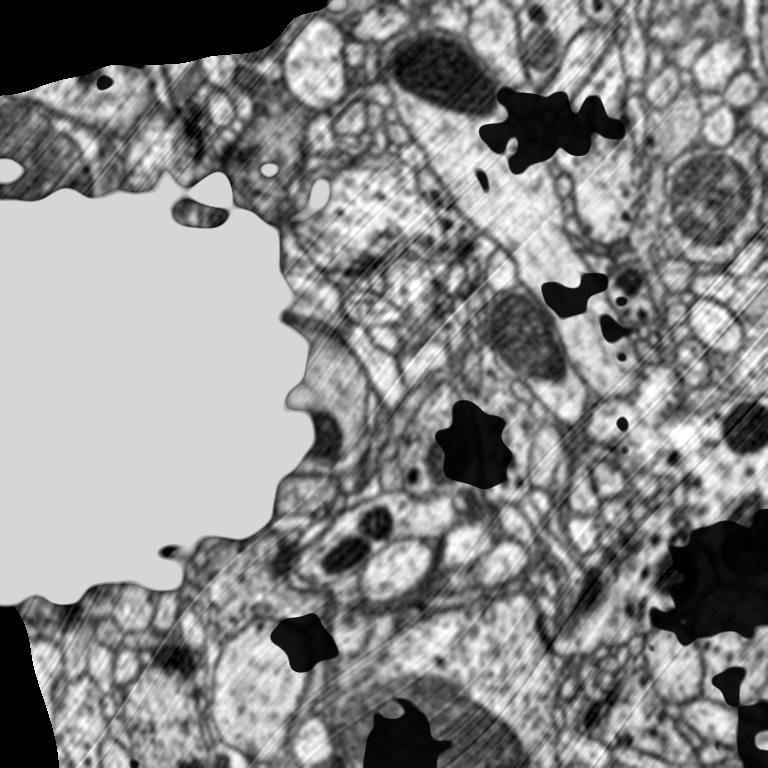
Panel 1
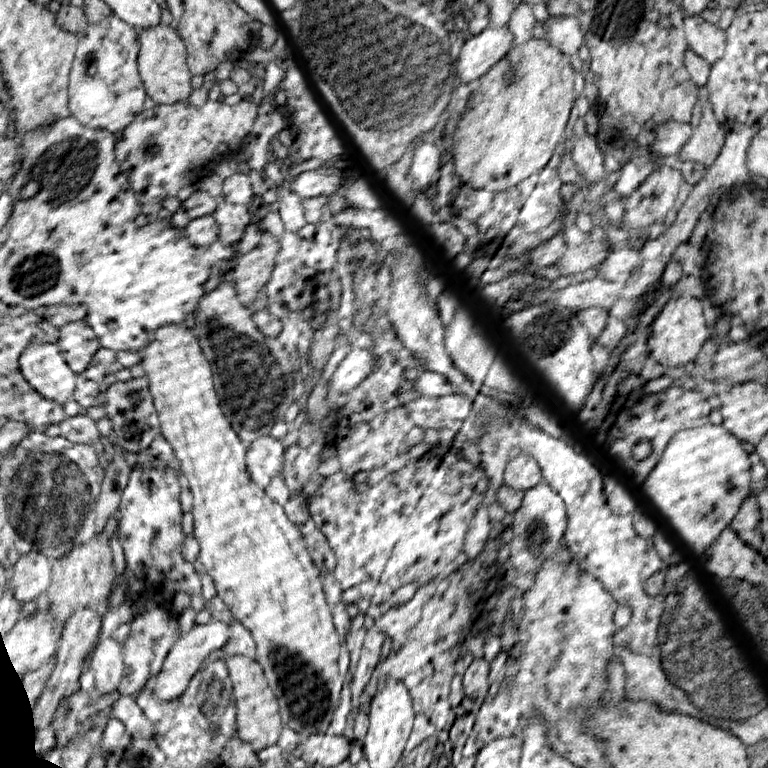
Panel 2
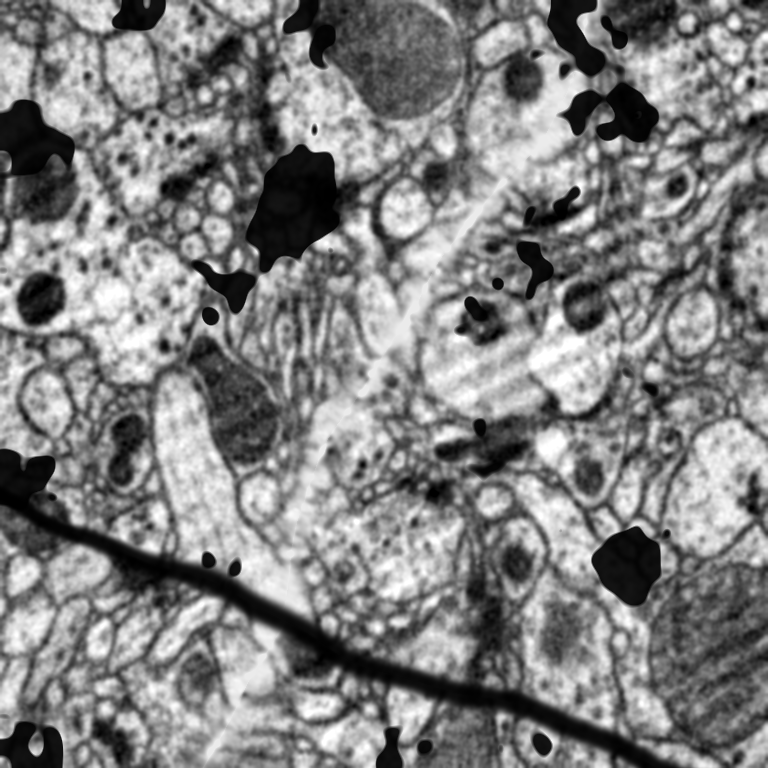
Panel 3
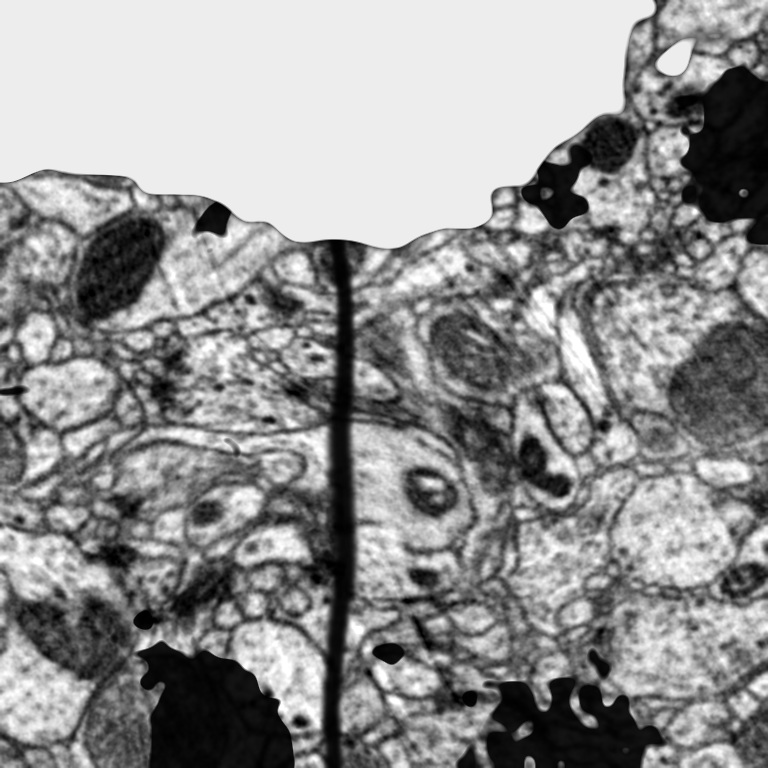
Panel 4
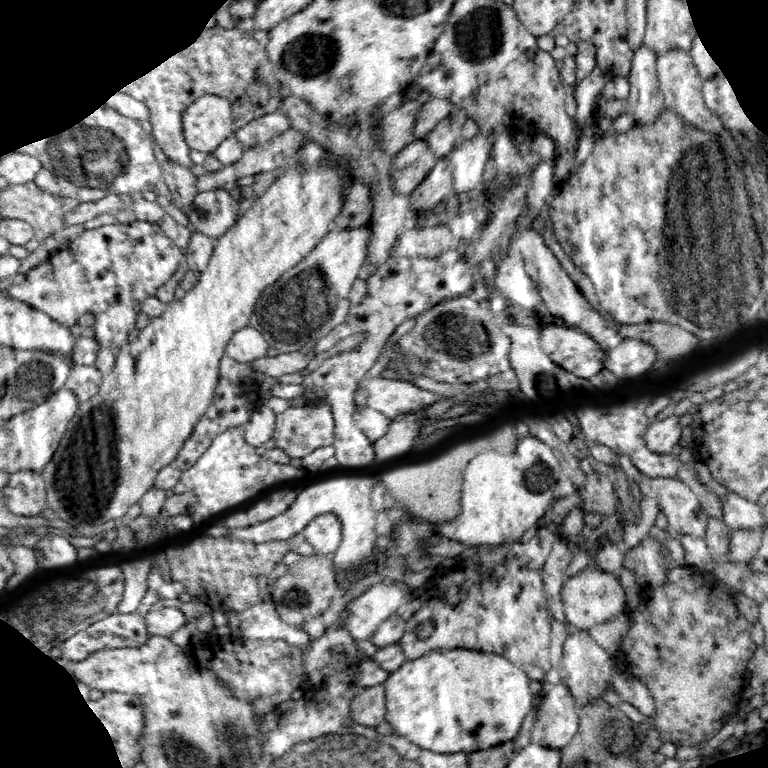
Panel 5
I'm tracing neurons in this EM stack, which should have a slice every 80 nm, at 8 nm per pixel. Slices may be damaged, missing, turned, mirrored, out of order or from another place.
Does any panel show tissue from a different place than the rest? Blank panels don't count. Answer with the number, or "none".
none

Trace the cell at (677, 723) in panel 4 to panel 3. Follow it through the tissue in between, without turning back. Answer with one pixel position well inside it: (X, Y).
(732, 50)

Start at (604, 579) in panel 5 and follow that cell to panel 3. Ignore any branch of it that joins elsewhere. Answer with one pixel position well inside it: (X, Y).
(693, 326)

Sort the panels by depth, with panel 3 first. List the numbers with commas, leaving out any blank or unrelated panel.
3, 2, 1, 5, 4

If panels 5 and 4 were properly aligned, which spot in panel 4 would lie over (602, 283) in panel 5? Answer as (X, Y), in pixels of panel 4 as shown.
(617, 365)

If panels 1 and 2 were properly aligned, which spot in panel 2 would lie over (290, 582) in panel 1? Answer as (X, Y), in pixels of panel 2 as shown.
(467, 227)

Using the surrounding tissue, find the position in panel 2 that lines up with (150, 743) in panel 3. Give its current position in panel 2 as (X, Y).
(168, 761)

